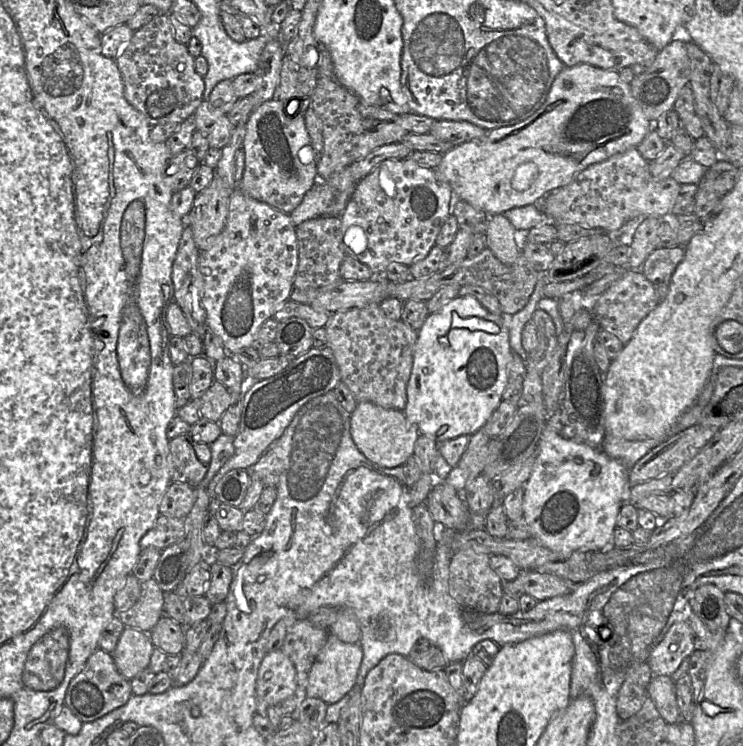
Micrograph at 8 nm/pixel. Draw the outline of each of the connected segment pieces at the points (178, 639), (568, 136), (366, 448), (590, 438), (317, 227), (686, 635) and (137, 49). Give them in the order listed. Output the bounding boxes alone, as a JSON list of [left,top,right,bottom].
[[149,615,185,655],[435,64,654,215],[350,401,420,468],[561,321,605,448],[293,216,346,291],[647,620,695,676],[115,14,204,126]]

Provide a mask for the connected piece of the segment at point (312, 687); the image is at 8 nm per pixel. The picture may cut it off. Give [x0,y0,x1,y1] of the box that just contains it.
[300,634,363,705]

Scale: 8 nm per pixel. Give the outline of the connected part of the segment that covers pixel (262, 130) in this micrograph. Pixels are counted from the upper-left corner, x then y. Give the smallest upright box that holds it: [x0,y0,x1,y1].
[238,98,318,214]

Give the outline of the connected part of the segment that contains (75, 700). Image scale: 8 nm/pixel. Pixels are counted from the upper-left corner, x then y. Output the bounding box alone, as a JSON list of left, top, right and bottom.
[65,648,132,723]

